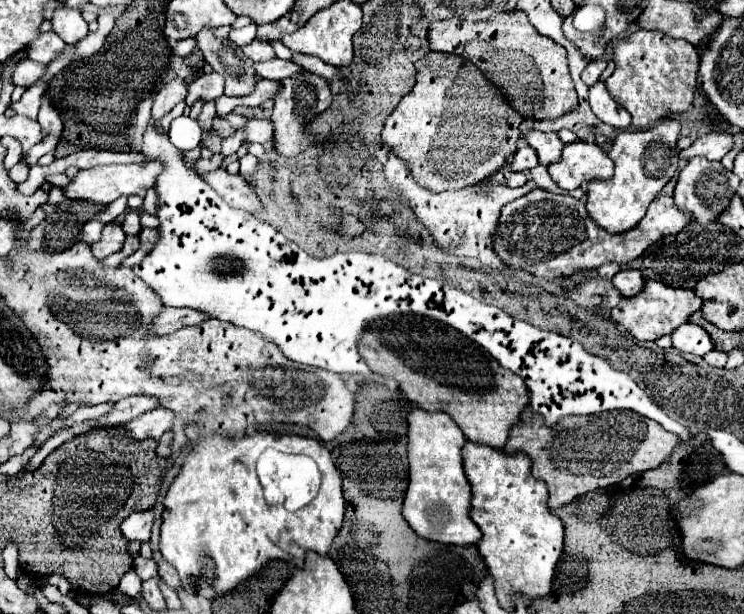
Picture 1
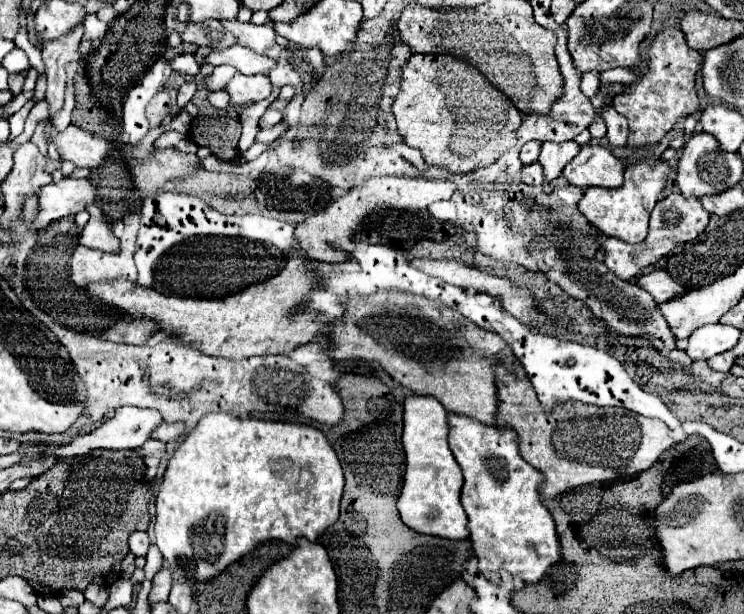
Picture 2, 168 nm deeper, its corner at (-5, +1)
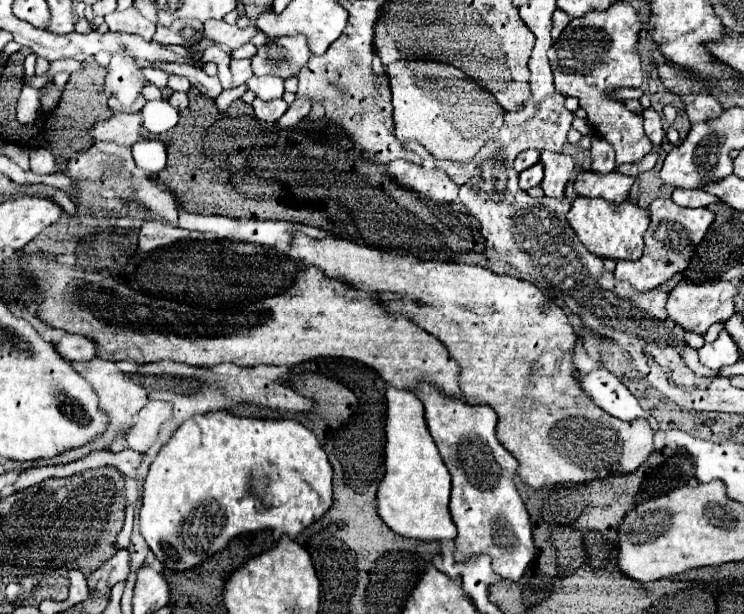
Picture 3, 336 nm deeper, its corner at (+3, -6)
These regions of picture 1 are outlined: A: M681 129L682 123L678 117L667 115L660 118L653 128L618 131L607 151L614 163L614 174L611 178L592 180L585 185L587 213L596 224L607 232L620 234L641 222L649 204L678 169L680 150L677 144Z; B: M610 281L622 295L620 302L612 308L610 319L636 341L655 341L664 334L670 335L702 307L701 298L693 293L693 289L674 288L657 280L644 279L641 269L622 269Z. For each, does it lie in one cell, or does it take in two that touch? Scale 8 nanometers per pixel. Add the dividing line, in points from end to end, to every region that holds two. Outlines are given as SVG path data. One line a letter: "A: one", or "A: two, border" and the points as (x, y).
A: one
B: two, border (644, 279), (642, 288), (638, 292), (622, 297)

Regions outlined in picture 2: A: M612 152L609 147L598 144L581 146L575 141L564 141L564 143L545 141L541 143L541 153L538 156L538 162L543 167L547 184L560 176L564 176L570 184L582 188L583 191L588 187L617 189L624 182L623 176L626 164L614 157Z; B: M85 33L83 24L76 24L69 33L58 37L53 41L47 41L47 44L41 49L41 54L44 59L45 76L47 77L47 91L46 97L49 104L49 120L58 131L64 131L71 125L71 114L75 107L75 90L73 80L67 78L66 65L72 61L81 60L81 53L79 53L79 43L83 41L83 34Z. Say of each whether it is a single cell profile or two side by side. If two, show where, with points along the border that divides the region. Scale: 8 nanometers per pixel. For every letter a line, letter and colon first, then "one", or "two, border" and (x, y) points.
A: two, border (581, 146), (579, 151), (563, 168), (562, 175)
B: two, border (68, 79), (64, 85), (63, 103), (50, 116)

